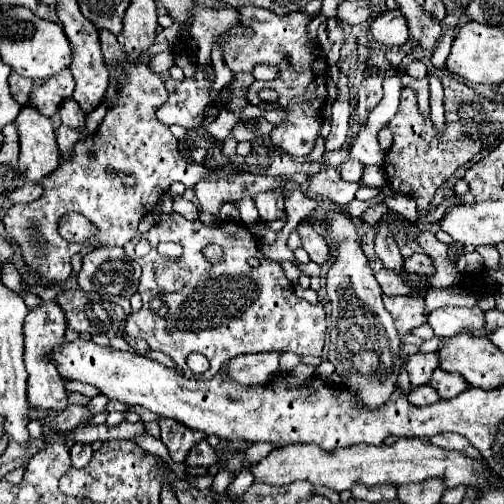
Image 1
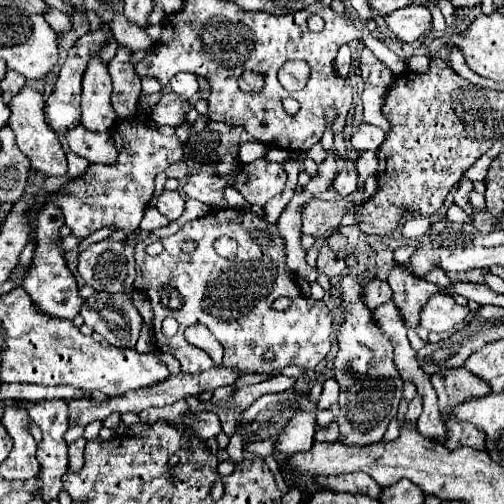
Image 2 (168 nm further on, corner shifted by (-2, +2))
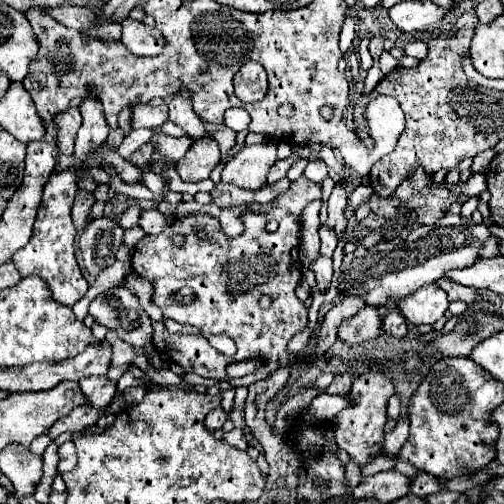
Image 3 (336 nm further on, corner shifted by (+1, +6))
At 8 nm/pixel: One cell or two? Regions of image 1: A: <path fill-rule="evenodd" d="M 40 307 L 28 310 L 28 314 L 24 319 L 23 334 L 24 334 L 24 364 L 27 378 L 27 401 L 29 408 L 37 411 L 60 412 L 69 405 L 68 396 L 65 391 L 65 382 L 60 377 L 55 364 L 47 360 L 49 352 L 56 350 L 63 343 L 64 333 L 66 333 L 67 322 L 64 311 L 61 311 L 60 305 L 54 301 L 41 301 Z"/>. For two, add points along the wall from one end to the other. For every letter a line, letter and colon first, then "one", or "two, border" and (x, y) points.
A: one

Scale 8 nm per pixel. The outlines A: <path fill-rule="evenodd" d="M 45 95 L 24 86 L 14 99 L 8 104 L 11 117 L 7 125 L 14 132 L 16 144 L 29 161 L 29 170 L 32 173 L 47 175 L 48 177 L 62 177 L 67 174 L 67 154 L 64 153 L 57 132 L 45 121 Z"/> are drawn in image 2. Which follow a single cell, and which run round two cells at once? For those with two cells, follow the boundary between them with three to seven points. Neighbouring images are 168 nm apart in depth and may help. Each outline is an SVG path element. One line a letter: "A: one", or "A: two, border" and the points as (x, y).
A: one

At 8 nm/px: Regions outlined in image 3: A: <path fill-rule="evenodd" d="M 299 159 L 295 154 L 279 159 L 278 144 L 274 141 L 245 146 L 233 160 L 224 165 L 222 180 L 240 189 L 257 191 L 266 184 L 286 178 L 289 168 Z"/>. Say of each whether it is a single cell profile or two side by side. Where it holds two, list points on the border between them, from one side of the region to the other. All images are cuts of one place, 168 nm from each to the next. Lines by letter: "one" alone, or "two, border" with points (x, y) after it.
A: two, border (278, 158), (266, 174), (268, 183)

